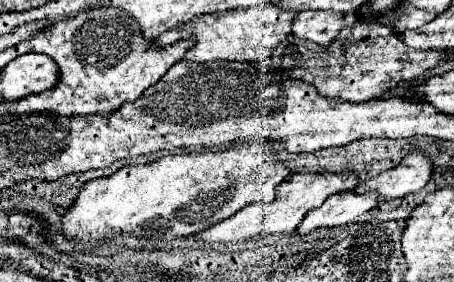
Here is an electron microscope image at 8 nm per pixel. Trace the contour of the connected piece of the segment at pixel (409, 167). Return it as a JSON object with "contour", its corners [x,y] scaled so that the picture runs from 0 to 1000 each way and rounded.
{"contour":[[[905,539],[888,560],[888,574],[830,624],[791,652],[778,681],[804,688],[830,677],[837,713],[859,713],[872,702],[888,702],[899,688],[927,674],[941,638],[949,631],[954,589],[936,539]]]}

